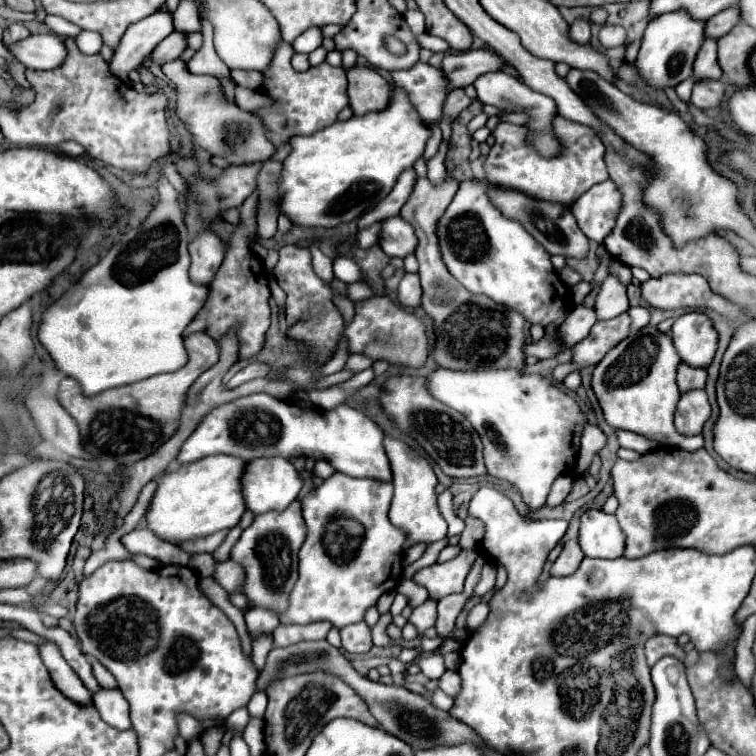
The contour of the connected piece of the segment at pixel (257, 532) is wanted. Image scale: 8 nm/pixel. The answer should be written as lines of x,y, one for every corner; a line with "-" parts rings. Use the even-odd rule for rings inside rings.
300,501
290,503
284,511
268,511
254,517
254,523
246,527
232,549
234,561
246,567
246,591
244,595
254,607
272,607
278,613
286,609
286,599
298,579
298,549
306,537
306,525
302,519

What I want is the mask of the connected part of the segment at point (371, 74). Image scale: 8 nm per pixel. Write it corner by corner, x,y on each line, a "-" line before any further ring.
352,67
348,69
348,97
356,117
372,111
384,111
390,103
390,85
376,69

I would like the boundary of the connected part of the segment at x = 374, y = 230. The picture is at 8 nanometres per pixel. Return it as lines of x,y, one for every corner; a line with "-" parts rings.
374,223
370,229
366,231
358,231
356,237
358,237
358,247
360,249
370,249
372,245
376,245
378,241
378,231
380,231
380,223

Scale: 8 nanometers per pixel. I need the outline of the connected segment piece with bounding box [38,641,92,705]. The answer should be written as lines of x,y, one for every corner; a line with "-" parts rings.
44,641
40,647
40,657
46,665
46,669
50,671
50,677
54,681
54,685
72,701
78,701
82,705
88,705
92,699
90,699
90,691
84,687
84,683
80,681
80,677
72,671
72,667
64,661
60,649
50,643
50,641

